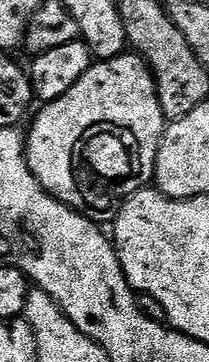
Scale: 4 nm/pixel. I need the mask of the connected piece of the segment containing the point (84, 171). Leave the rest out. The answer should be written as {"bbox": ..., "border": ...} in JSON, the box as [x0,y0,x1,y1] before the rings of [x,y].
{"bbox":[25,51,165,223],"border":[[[124,51],[107,61],[96,60],[65,95],[46,102],[40,109],[43,110],[36,115],[31,130],[25,133],[27,166],[48,195],[90,221],[103,223],[106,217],[114,218],[119,206],[137,190],[152,184],[165,118],[155,90],[155,77],[138,53]]]}

